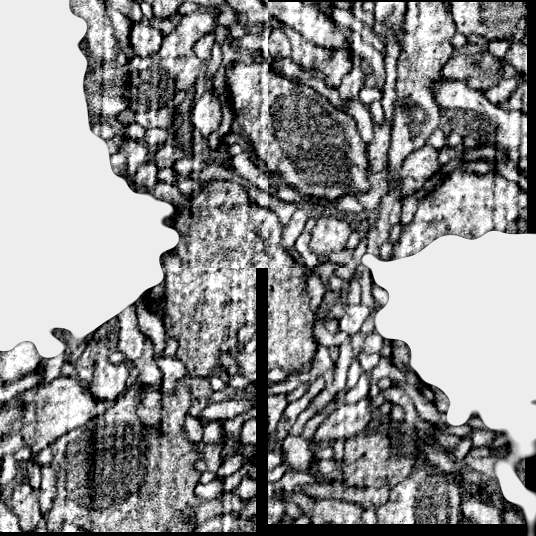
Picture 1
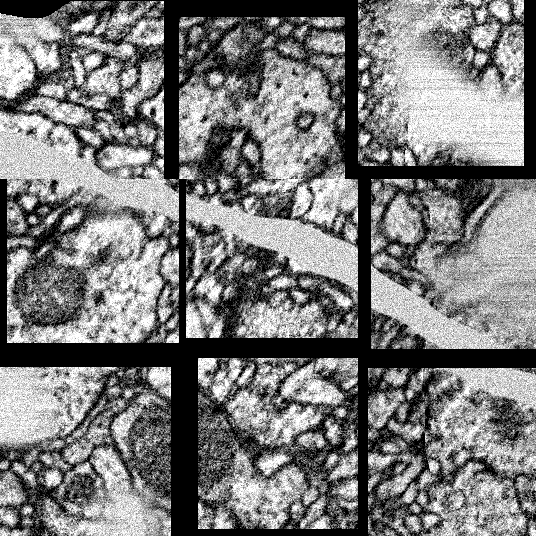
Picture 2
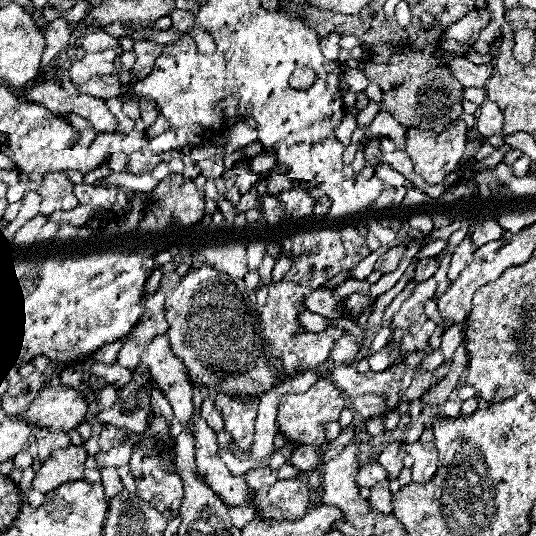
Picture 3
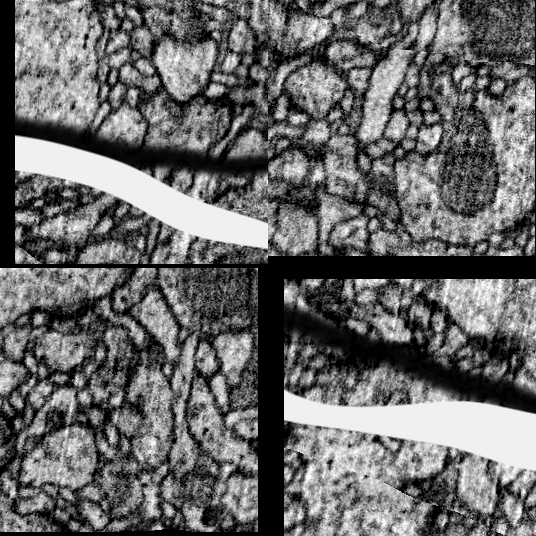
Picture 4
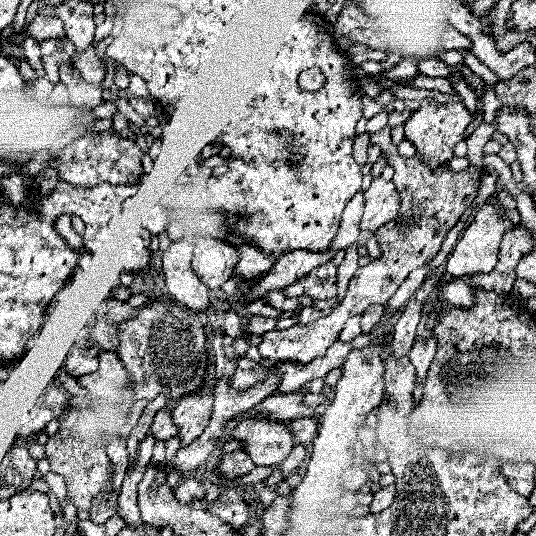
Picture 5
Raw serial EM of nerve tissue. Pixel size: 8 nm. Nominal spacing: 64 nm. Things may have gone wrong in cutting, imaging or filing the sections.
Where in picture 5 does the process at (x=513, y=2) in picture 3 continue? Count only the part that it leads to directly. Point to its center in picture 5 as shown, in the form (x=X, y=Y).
(x=526, y=15)

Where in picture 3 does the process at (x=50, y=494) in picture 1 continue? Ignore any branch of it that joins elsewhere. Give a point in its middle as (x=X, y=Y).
(x=469, y=74)

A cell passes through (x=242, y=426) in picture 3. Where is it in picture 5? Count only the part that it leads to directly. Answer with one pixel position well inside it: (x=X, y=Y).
(x=192, y=413)

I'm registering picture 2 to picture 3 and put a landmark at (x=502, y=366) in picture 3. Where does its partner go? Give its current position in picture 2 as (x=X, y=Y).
(x=460, y=436)

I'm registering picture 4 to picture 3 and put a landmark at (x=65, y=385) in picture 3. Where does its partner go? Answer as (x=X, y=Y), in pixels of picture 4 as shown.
(x=60, y=333)

